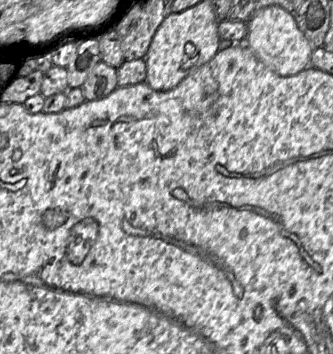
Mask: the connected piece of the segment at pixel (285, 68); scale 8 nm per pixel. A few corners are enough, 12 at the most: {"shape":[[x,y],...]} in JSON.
{"shape":[[279,6],[247,22],[246,46],[279,76],[310,65],[315,48]]}

